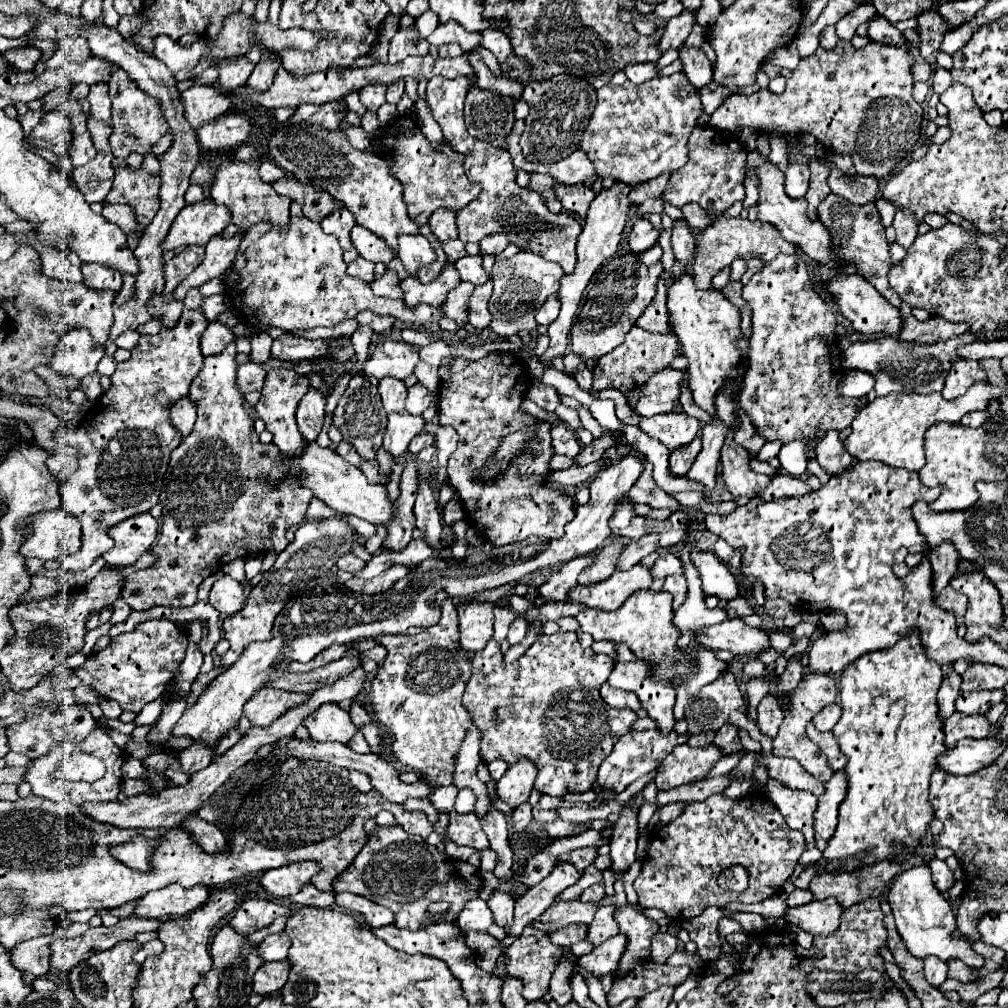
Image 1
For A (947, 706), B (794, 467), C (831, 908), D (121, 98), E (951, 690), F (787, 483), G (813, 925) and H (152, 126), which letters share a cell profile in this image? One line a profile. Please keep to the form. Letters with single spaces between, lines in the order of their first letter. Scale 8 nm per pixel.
A E
B
C G
D H
F

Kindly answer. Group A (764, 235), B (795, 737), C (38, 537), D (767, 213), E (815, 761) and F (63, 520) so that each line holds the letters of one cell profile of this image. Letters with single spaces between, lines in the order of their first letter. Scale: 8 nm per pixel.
A
B E
C F
D

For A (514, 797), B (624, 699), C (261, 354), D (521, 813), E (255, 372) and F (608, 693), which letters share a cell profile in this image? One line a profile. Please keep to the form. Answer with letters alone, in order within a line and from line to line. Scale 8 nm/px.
A
B F
C
D
E

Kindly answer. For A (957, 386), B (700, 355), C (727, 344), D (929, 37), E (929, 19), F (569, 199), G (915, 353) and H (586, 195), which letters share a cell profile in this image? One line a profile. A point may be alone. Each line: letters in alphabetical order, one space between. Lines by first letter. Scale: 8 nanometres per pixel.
A
B C
D E
F H
G

